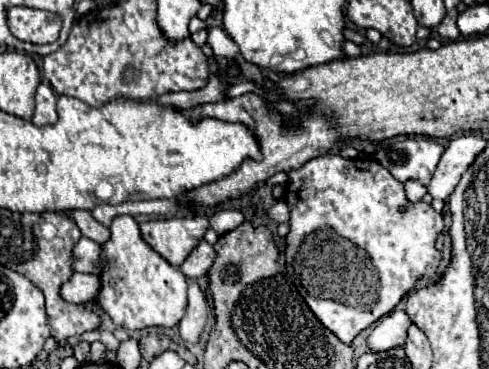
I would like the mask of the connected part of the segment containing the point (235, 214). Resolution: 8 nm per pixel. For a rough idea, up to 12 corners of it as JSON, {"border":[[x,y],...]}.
{"border":[[220,210],[210,216],[210,226],[222,236],[246,218],[238,210]]}

